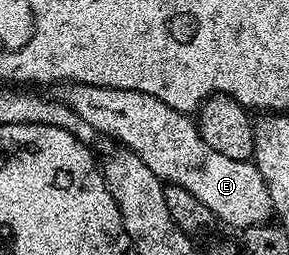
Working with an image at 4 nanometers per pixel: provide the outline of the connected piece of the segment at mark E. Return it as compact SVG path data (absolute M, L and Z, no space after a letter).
M56 83L53 98L69 105L83 121L89 121L100 136L112 135L120 139L122 146L132 151L164 184L183 187L205 209L215 214L216 220L242 229L258 223L266 223L272 218L273 208L269 189L255 168L254 162L246 159L225 157L217 149L209 149L201 137L196 120L188 112L173 109L149 93L137 93L133 89L102 87L88 83Z

